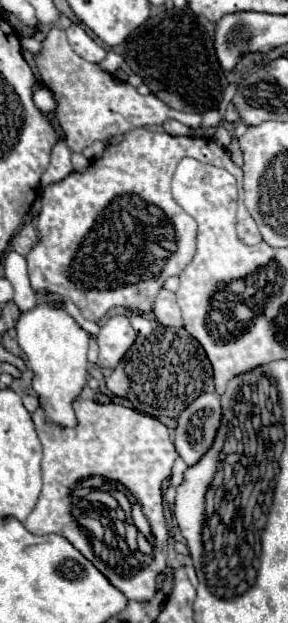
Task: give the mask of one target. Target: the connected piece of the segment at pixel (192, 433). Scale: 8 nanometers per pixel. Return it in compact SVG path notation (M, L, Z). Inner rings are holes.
M203 393L179 417L175 429L175 449L179 457L191 467L211 449L217 429L221 425L221 397L217 393Z

